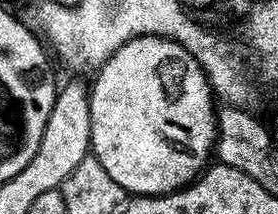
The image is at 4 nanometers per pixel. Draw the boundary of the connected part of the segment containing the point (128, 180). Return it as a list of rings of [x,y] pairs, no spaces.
[[[141,36],[126,42],[109,56],[89,86],[90,153],[131,196],[171,194],[190,186],[212,157],[217,137],[217,110],[211,107],[213,89],[197,59],[181,44],[161,36]]]

